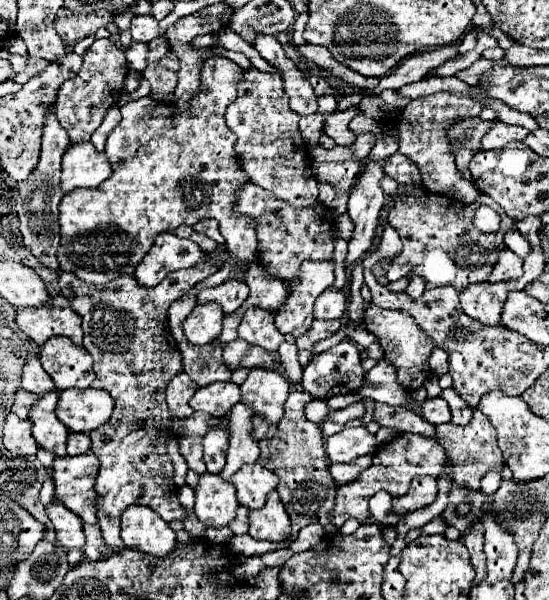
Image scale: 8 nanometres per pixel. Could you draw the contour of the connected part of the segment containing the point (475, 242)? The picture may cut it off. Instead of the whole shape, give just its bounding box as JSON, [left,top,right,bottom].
[387,184,515,290]

